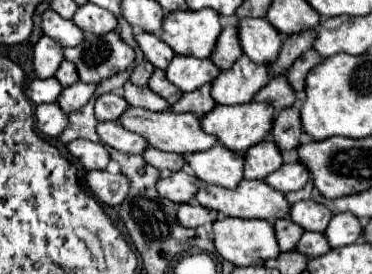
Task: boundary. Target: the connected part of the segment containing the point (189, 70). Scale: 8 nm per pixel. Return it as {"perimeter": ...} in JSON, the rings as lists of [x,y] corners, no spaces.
{"perimeter":[[[174,57],[166,69],[166,77],[182,91],[194,91],[204,83],[212,83],[220,75],[218,65],[210,59],[196,57]]]}

